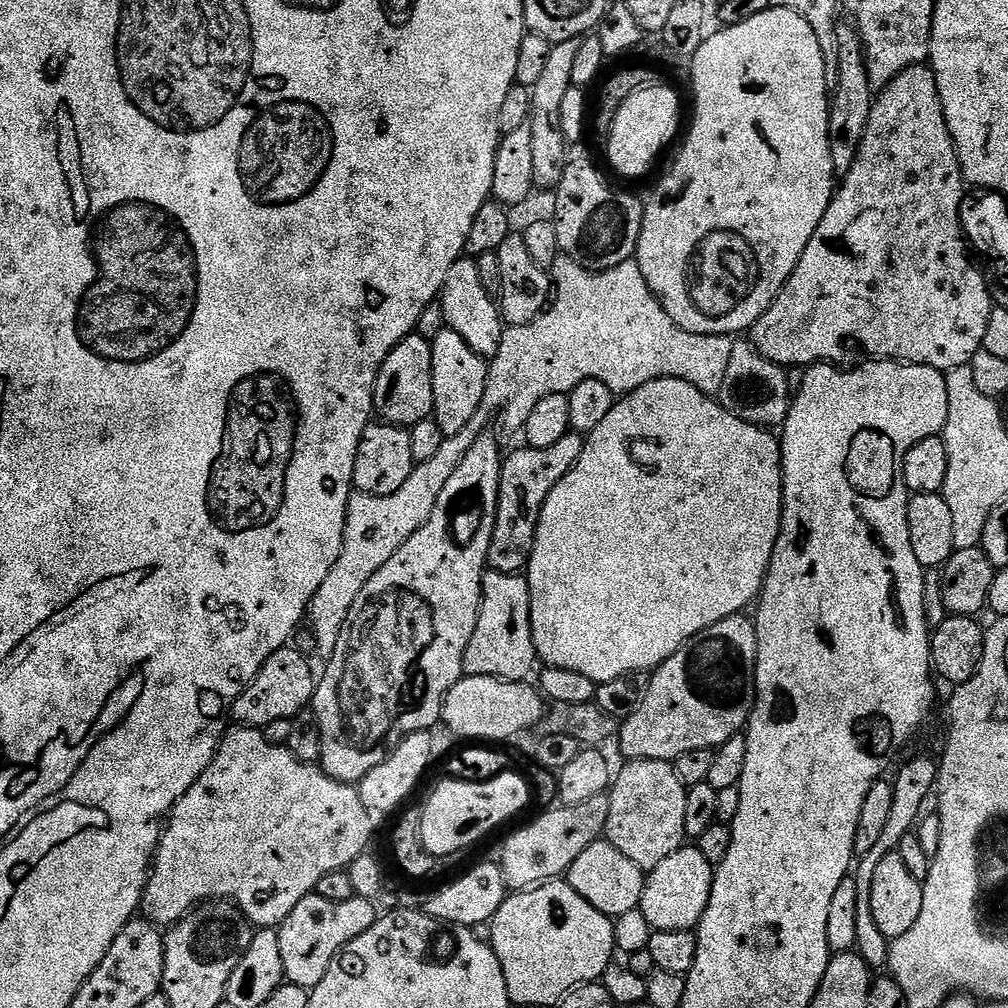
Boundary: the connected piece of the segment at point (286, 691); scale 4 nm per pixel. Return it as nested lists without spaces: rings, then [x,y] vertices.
[[[285,646],[276,651],[262,666],[262,670],[248,683],[244,693],[236,699],[230,709],[235,723],[249,728],[267,729],[267,724],[279,720],[291,721],[312,703],[318,683],[317,673],[312,673],[308,660],[293,646]]]

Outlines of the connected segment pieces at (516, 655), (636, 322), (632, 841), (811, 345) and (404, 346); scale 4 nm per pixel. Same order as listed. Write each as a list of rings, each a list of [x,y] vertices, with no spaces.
[[[485,571],[478,622],[464,655],[464,676],[493,676],[499,680],[524,682],[535,664],[538,657],[532,637],[527,579],[514,572]]]
[[[562,254],[550,269],[550,279],[554,285],[554,299],[540,316],[526,326],[505,327],[502,342],[488,366],[486,394],[482,398],[478,414],[474,414],[474,418],[466,422],[466,430],[458,430],[458,434],[445,438],[438,455],[430,458],[430,462],[417,464],[410,478],[406,478],[406,486],[402,486],[402,490],[394,490],[394,494],[385,496],[371,496],[365,492],[353,491],[348,500],[342,550],[330,574],[326,574],[326,582],[318,586],[318,594],[314,594],[306,613],[307,619],[312,619],[312,636],[316,639],[318,651],[330,654],[334,650],[342,634],[346,614],[350,614],[354,598],[362,594],[362,586],[366,586],[366,582],[370,582],[370,578],[374,578],[374,574],[378,574],[378,570],[382,570],[382,566],[386,566],[386,562],[394,558],[396,551],[428,521],[438,502],[438,494],[442,494],[442,486],[446,486],[446,478],[450,478],[450,474],[458,470],[458,462],[466,458],[466,450],[470,450],[470,446],[474,446],[477,438],[487,429],[484,427],[487,426],[492,412],[505,412],[510,419],[516,420],[517,425],[522,426],[542,398],[570,393],[583,380],[606,382],[606,386],[610,386],[610,390],[617,394],[627,394],[638,390],[646,382],[671,376],[690,382],[711,397],[715,397],[722,390],[722,378],[726,378],[733,337],[703,336],[682,330],[656,301],[656,296],[650,290],[646,278],[642,278],[642,270],[635,259],[607,268],[604,272],[592,272]]]
[[[630,760],[623,765],[625,768],[615,773],[607,793],[610,814],[604,827],[604,836],[634,866],[645,870],[651,870],[658,866],[658,862],[666,862],[670,854],[674,854],[679,848],[685,847],[686,837],[686,794],[688,789],[678,778],[675,767],[666,760]]]
[[[917,66],[902,70],[898,78],[894,78],[873,99],[870,110],[870,122],[866,126],[866,134],[862,138],[862,146],[858,150],[858,158],[833,191],[832,201],[822,214],[822,222],[818,230],[814,230],[814,238],[806,242],[806,250],[802,250],[802,258],[798,266],[784,283],[784,288],[774,298],[772,305],[764,311],[762,318],[750,329],[750,343],[764,355],[785,369],[803,369],[805,366],[821,362],[839,361],[839,356],[847,348],[861,348],[868,352],[869,357],[886,360],[899,360],[905,364],[925,364],[936,368],[942,373],[948,373],[952,368],[963,364],[971,365],[974,354],[978,354],[984,347],[986,326],[990,323],[990,314],[994,307],[988,283],[984,281],[984,273],[979,267],[972,265],[968,257],[969,245],[964,238],[962,223],[962,209],[966,189],[964,175],[960,169],[960,159],[956,153],[954,142],[950,138],[950,130],[946,126],[946,118],[942,110],[942,102],[938,94],[938,82],[934,78],[931,67]]]
[[[418,334],[405,338],[382,362],[382,370],[374,386],[372,407],[383,423],[399,424],[411,428],[432,416],[434,406],[434,382],[432,381],[432,346],[429,340]]]

